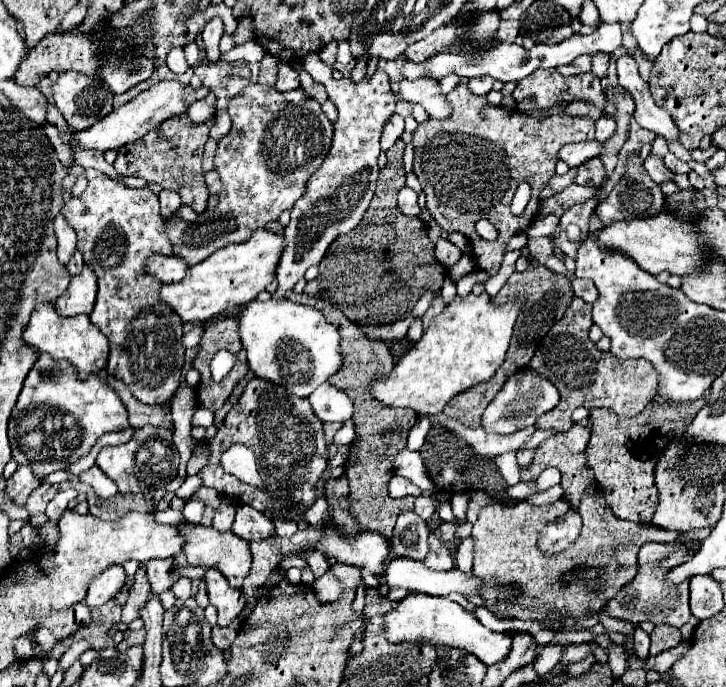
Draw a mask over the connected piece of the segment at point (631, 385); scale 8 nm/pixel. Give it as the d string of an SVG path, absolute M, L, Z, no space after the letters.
M573 298L565 316L549 330L547 338L541 342L539 350L531 360L531 368L547 376L559 390L561 402L537 420L537 428L553 428L557 432L567 432L571 422L571 412L579 406L591 408L611 408L617 416L637 416L653 398L657 398L659 374L647 360L619 360L613 354L597 350L589 340L591 304L581 298Z

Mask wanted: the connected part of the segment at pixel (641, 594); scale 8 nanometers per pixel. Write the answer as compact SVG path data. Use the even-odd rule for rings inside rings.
M649 542L643 544L639 550L639 570L637 576L625 584L615 598L611 598L607 602L607 606L603 608L603 612L607 616L619 618L619 620L629 620L633 624L639 624L643 620L649 622L667 622L675 628L681 628L683 624L689 622L691 618L691 610L689 610L689 582L683 582L679 586L665 586L663 578L667 572L663 572L659 568L659 562L673 552L675 548L679 548L679 544L659 544L659 542Z

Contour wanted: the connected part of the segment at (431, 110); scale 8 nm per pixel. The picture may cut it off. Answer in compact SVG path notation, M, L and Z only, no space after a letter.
M429 78L419 80L403 80L399 84L399 96L411 104L421 104L431 118L447 118L451 116L451 104L441 94L439 82Z

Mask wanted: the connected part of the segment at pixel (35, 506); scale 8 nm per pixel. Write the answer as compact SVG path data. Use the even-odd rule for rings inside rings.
M43 482L39 488L35 488L31 492L31 496L27 498L25 506L29 510L29 522L33 526L43 526L47 522L45 518L45 506L49 504L49 500L57 494L59 486L57 484L49 484L49 482Z

